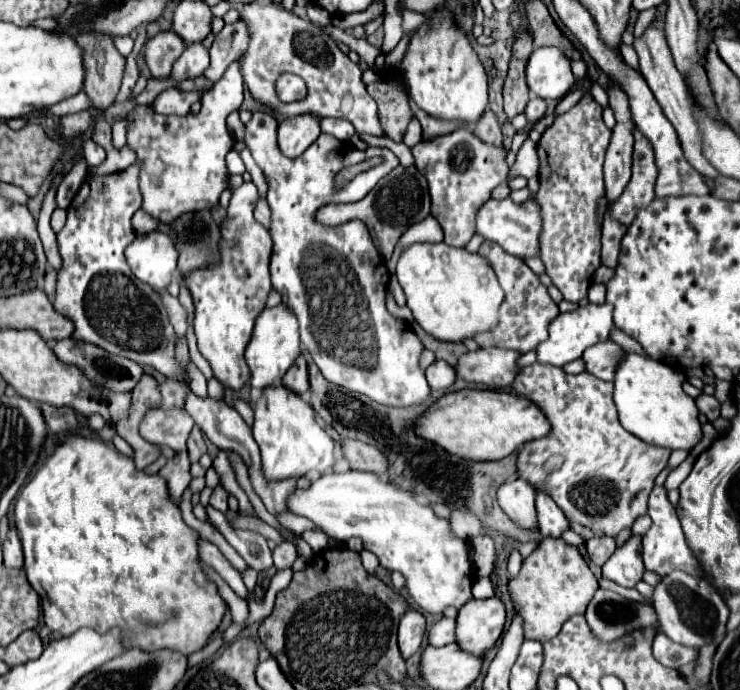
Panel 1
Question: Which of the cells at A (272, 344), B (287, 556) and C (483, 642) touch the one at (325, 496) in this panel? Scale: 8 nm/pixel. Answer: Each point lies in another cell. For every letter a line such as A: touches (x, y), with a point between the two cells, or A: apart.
A: apart
B: apart
C: touches (466, 603)

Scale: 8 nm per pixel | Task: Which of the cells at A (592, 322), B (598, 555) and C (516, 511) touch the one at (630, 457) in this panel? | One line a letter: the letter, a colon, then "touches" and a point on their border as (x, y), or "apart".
A: touches (550, 364)
B: touches (601, 536)
C: touches (526, 482)

